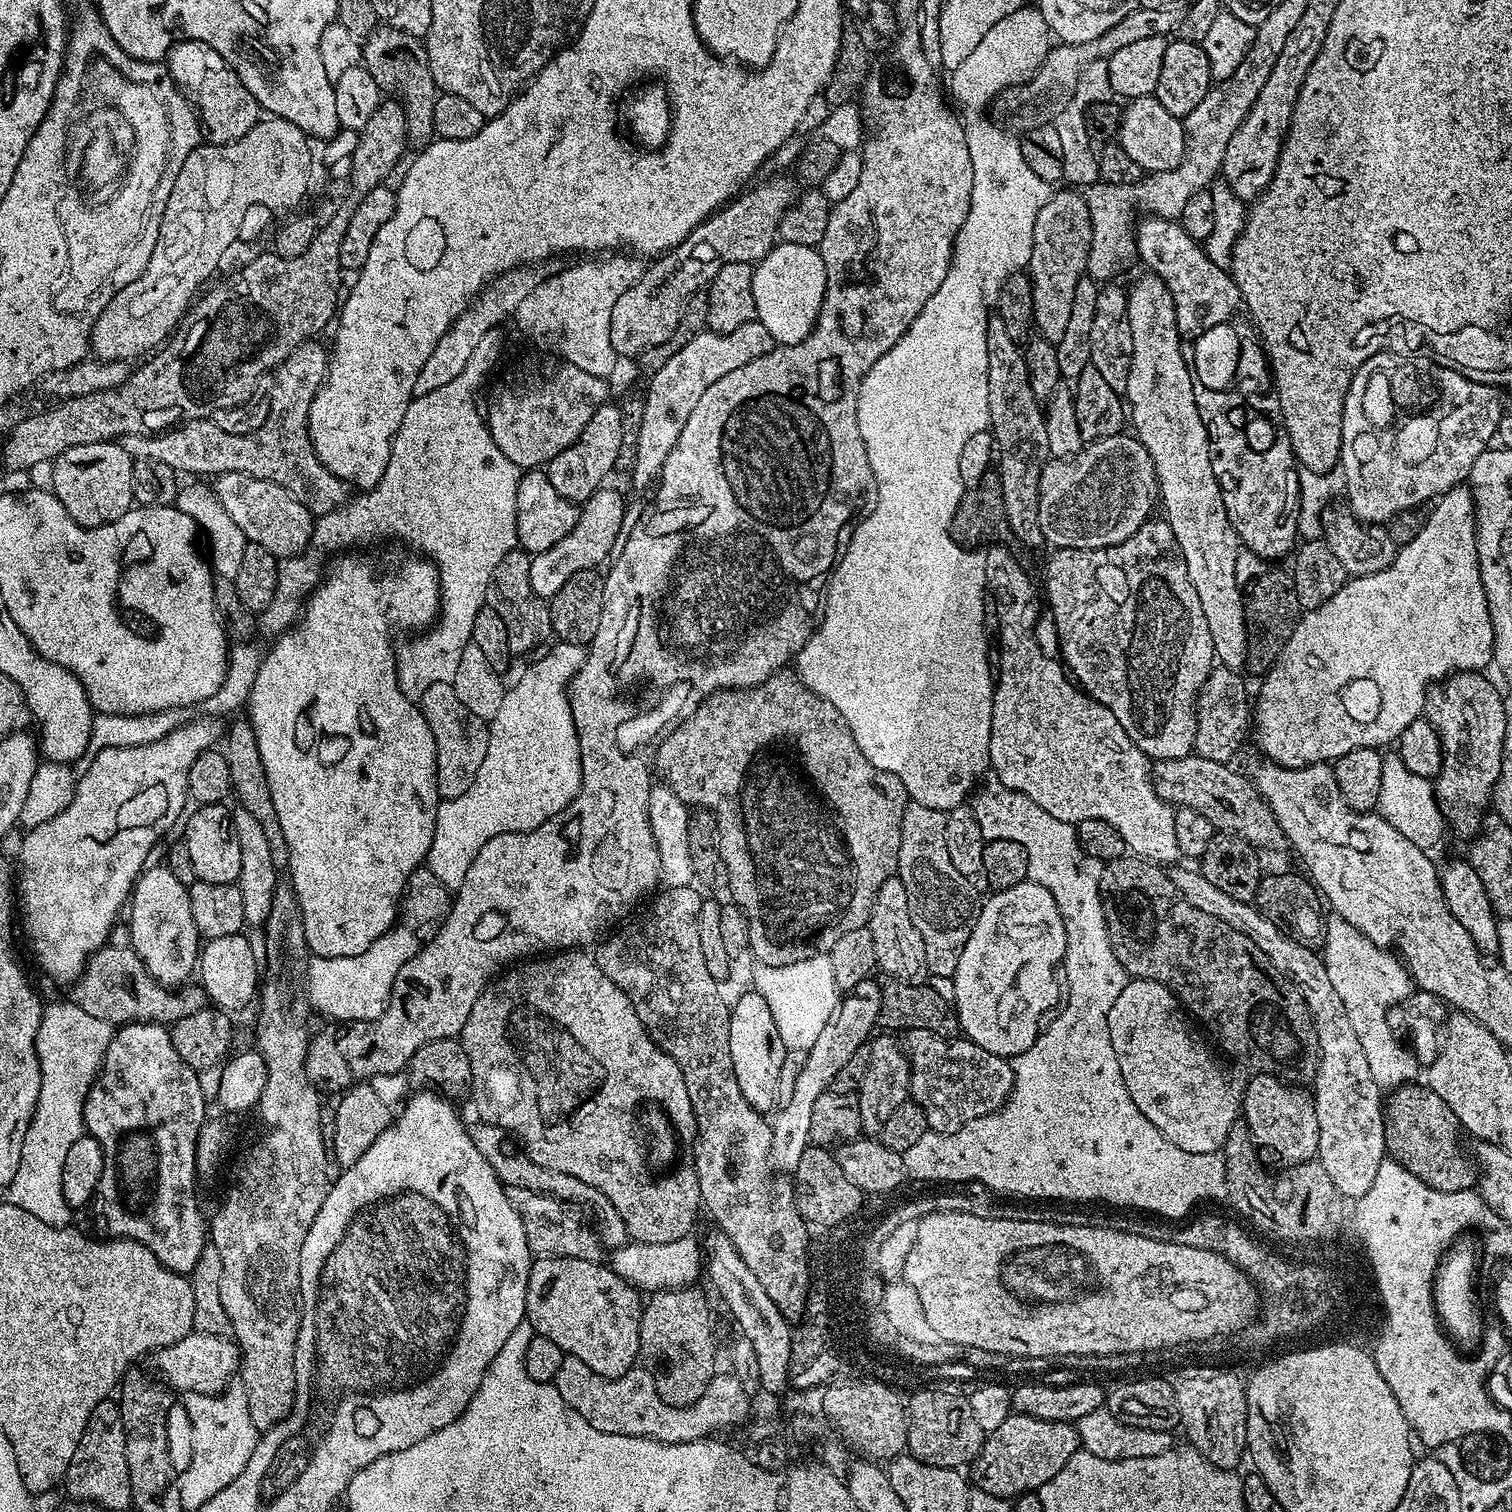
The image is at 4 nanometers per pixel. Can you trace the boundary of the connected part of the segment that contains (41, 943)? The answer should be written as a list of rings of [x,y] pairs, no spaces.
[[[192,720],[181,723],[180,727],[173,730],[166,738],[162,738],[158,742],[150,742],[149,744],[135,744],[134,746],[126,746],[125,748],[102,748],[95,753],[96,757],[92,760],[92,765],[84,772],[84,777],[80,776],[75,781],[75,792],[73,800],[61,813],[55,818],[45,822],[42,825],[35,825],[24,832],[24,841],[20,844],[20,868],[18,864],[18,908],[24,911],[24,932],[28,935],[28,940],[32,943],[32,948],[36,951],[36,960],[44,967],[44,972],[50,979],[58,984],[71,986],[75,984],[78,977],[84,973],[84,968],[88,965],[88,959],[91,958],[93,952],[99,948],[105,947],[109,943],[108,935],[112,932],[112,927],[116,924],[116,919],[121,919],[122,913],[125,911],[126,905],[129,903],[132,894],[132,885],[136,883],[140,873],[144,871],[149,863],[148,855],[152,852],[152,847],[175,826],[181,823],[182,817],[185,815],[184,804],[189,803],[188,798],[188,779],[190,778],[190,768],[194,766],[194,762],[203,752],[209,751],[208,732],[212,736],[221,735],[222,728],[212,724],[207,726],[200,720]]]

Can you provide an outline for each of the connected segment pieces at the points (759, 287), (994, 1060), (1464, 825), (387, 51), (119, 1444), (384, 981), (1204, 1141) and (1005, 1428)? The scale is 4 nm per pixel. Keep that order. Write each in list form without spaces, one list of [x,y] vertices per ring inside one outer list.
[[[777,243],[752,269],[756,319],[772,336],[777,345],[797,344],[812,333],[826,294],[826,266],[819,251],[810,246]]]
[[[907,1029],[902,1036],[902,1047],[908,1054],[908,1064],[912,1067],[911,1099],[926,1114],[926,1122],[933,1132],[942,1135],[962,1130],[970,1122],[992,1112],[998,1112],[1004,1107],[1009,1096],[1014,1091],[1016,1075],[1012,1072],[1011,1063],[998,1054],[990,1054],[990,1050],[982,1050],[973,1040],[967,1038],[952,1038],[939,1036],[930,1030]]]
[[[1479,671],[1474,672],[1453,672],[1444,677],[1443,680],[1439,681],[1435,686],[1429,688],[1428,695],[1424,701],[1424,712],[1426,718],[1436,728],[1436,733],[1440,735],[1440,745],[1444,751],[1444,767],[1441,768],[1440,773],[1434,777],[1434,787],[1436,790],[1436,799],[1439,801],[1441,812],[1446,817],[1447,823],[1452,824],[1456,828],[1460,828],[1461,832],[1466,836],[1472,836],[1477,833],[1482,823],[1482,813],[1485,811],[1486,805],[1491,801],[1492,798],[1492,787],[1496,785],[1498,780],[1498,774],[1502,770],[1502,758],[1504,757],[1504,735],[1506,734],[1506,710],[1504,709],[1504,696],[1502,692],[1499,692],[1490,681],[1484,677]]]
[[[381,23],[363,41],[362,66],[372,75],[374,82],[378,82],[381,93],[395,94],[404,107],[409,145],[416,150],[427,148],[434,139],[434,102],[438,95],[434,74],[430,74],[427,47],[417,37],[392,28],[389,24]]]
[[[109,1398],[98,1402],[90,1416],[86,1430],[79,1440],[78,1448],[71,1458],[70,1466],[64,1479],[73,1499],[80,1502],[97,1503],[103,1509],[129,1509],[132,1502],[129,1466],[126,1463],[125,1426],[115,1399]]]
[[[393,930],[378,938],[362,954],[350,958],[326,958],[316,956],[309,959],[308,992],[306,999],[313,1009],[333,1021],[377,1020],[384,1013],[388,999],[394,995],[398,981],[398,970],[407,960],[415,956],[422,947],[421,941],[410,931]]]
[[[1129,979],[1114,1006],[1110,1006],[1110,1046],[1114,1046],[1118,1070],[1122,1070],[1122,1082],[1126,1082],[1134,1106],[1158,1126],[1164,1137],[1190,1154],[1220,1152],[1226,1134],[1230,1134],[1230,1126],[1237,1124],[1241,1115],[1246,1080],[1235,1072],[1235,1067],[1227,1068],[1222,1061],[1216,1060],[1215,1054],[1192,1033],[1187,1019],[1189,1017],[1176,995],[1162,986],[1162,982]]]
[[[1024,1412],[1009,1414],[1005,1421],[985,1439],[984,1449],[974,1461],[977,1476],[977,1480],[974,1480],[975,1487],[986,1490],[986,1494],[1005,1498],[1015,1498],[1021,1492],[1043,1489],[1044,1485],[1049,1484],[1050,1478],[1054,1478],[1058,1470],[1062,1470],[1062,1466],[1068,1465],[1068,1460],[1079,1448],[1080,1435],[1076,1432],[1075,1423],[1043,1420],[1027,1416]]]

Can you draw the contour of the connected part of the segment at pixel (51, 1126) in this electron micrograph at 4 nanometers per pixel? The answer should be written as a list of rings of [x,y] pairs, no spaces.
[[[71,1002],[49,1003],[38,1026],[36,1053],[40,1063],[42,1086],[36,1103],[36,1115],[32,1117],[32,1124],[28,1127],[28,1133],[22,1142],[20,1165],[6,1189],[6,1195],[8,1195],[6,1200],[7,1203],[34,1214],[34,1218],[42,1218],[46,1226],[67,1228],[73,1223],[74,1209],[64,1201],[62,1192],[62,1166],[66,1166],[66,1154],[70,1151],[70,1146],[74,1146],[74,1142],[78,1142],[78,1138],[85,1135],[84,1103],[93,1082],[104,1067],[104,1059],[112,1041],[113,1031],[113,1025],[106,1023],[102,1018],[94,1018],[94,1014],[86,1014],[86,1010]]]

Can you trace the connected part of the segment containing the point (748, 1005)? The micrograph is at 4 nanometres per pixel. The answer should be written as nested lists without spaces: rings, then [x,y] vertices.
[[[744,990],[731,1005],[728,1017],[730,1018],[730,1062],[734,1062],[734,1078],[738,1078],[738,1088],[742,1090],[742,1098],[754,1106],[762,1114],[775,1109],[776,1095],[778,1094],[778,1078],[781,1073],[782,1060],[785,1054],[782,1034],[778,1034],[778,1026],[774,1023],[774,1014],[770,1014],[770,1006],[766,1006],[766,998],[755,990]]]

